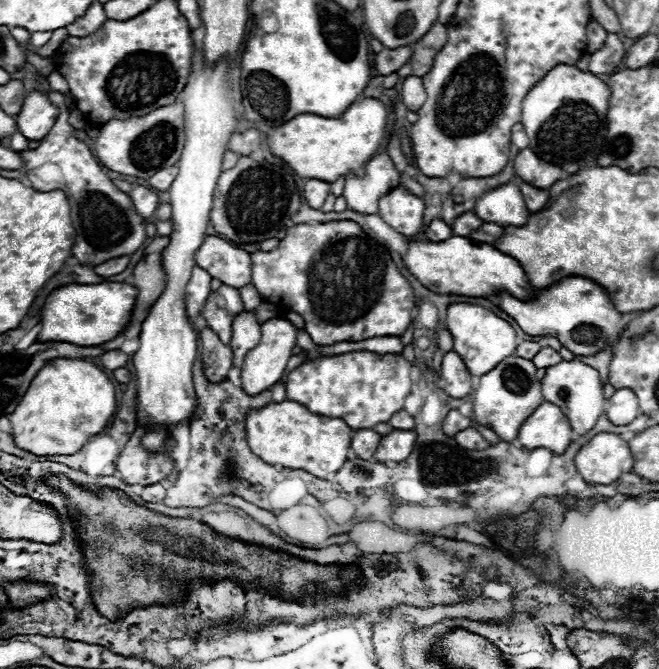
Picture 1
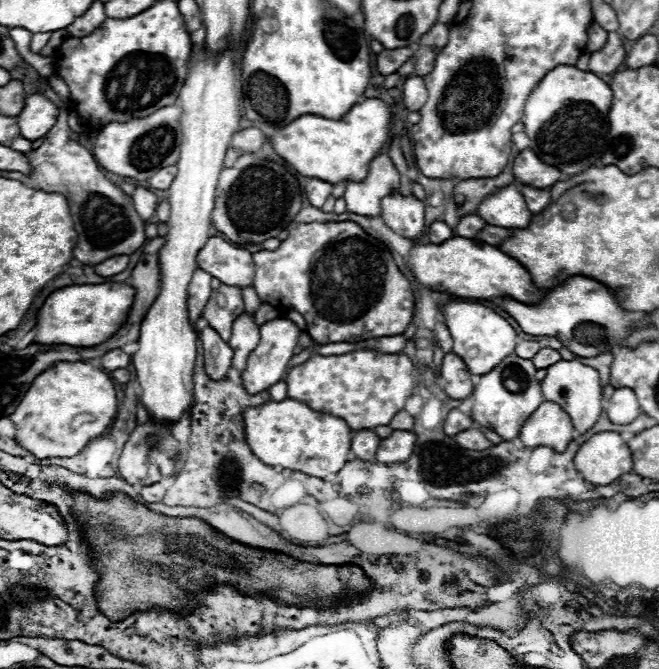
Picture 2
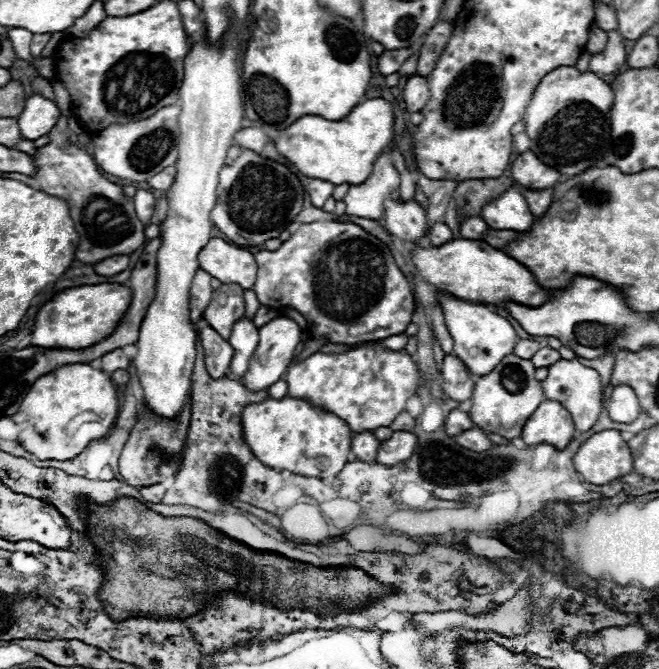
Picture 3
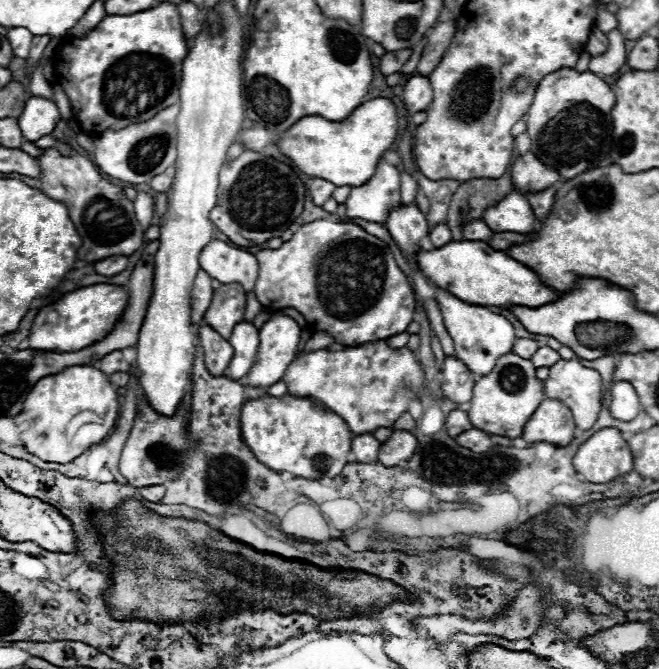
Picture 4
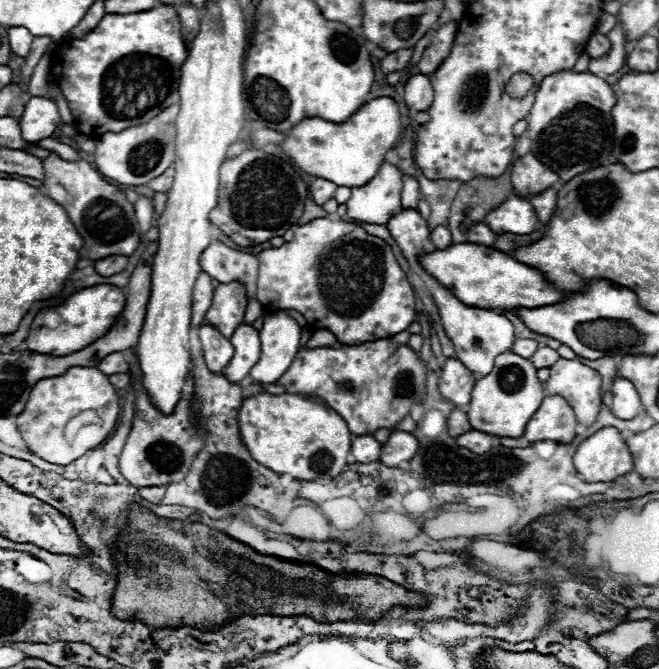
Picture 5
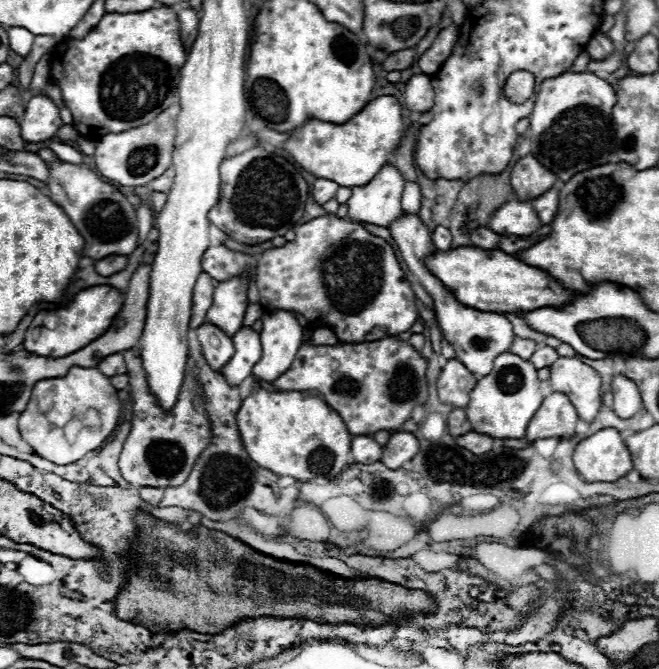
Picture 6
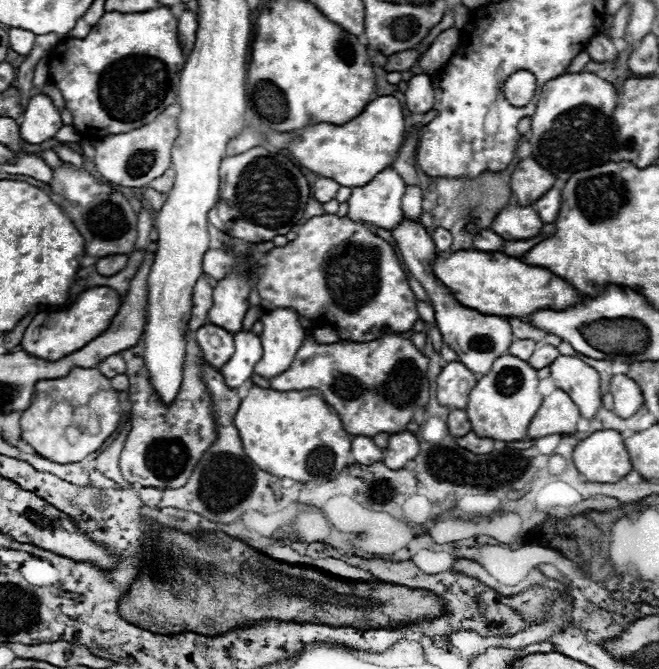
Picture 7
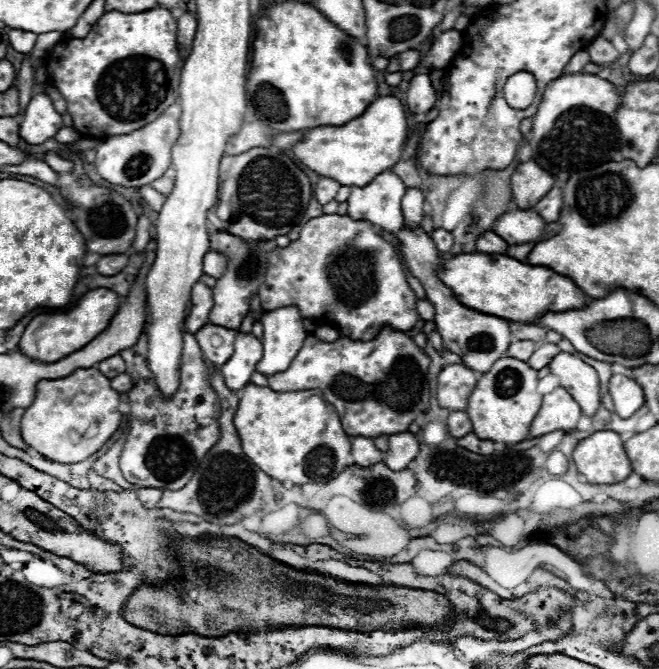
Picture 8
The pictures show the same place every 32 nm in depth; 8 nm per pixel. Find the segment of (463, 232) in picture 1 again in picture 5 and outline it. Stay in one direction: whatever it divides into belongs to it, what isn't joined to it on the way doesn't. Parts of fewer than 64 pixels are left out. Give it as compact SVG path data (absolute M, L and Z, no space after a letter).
M480 222L466 230L466 238L468 238L468 242L480 242L484 246L492 246L496 234L492 234L492 230L488 230L488 226L484 222Z

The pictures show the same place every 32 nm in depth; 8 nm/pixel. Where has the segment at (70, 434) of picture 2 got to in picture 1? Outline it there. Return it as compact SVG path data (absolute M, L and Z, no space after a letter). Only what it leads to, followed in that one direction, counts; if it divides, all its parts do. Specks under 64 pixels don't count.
M54 358L34 376L16 410L8 414L8 420L18 448L38 456L76 454L92 434L104 430L114 410L114 386L98 366L82 358Z

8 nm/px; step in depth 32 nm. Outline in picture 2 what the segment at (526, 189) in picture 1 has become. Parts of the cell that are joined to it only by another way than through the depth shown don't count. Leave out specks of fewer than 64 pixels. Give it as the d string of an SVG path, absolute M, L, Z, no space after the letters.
M520 184L520 192L524 194L526 204L528 204L532 214L542 212L550 204L550 190L548 188L540 190L540 188L532 188L532 186L526 186L526 184Z

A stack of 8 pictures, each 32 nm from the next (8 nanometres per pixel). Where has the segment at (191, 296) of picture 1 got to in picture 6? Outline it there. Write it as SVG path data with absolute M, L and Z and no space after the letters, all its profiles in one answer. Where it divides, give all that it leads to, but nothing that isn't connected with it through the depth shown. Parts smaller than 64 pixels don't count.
M202 272L194 286L194 306L192 306L190 328L198 328L206 322L206 312L212 306L212 292L214 292L214 286L210 280L212 278L208 278L208 274Z

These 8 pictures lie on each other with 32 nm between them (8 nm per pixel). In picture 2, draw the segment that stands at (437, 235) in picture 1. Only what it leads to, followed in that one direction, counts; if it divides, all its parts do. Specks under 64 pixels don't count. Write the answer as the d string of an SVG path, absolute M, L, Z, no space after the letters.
M436 220L436 222L432 222L432 226L428 228L428 238L430 238L432 244L440 244L440 242L452 238L452 228L446 226L442 220Z

